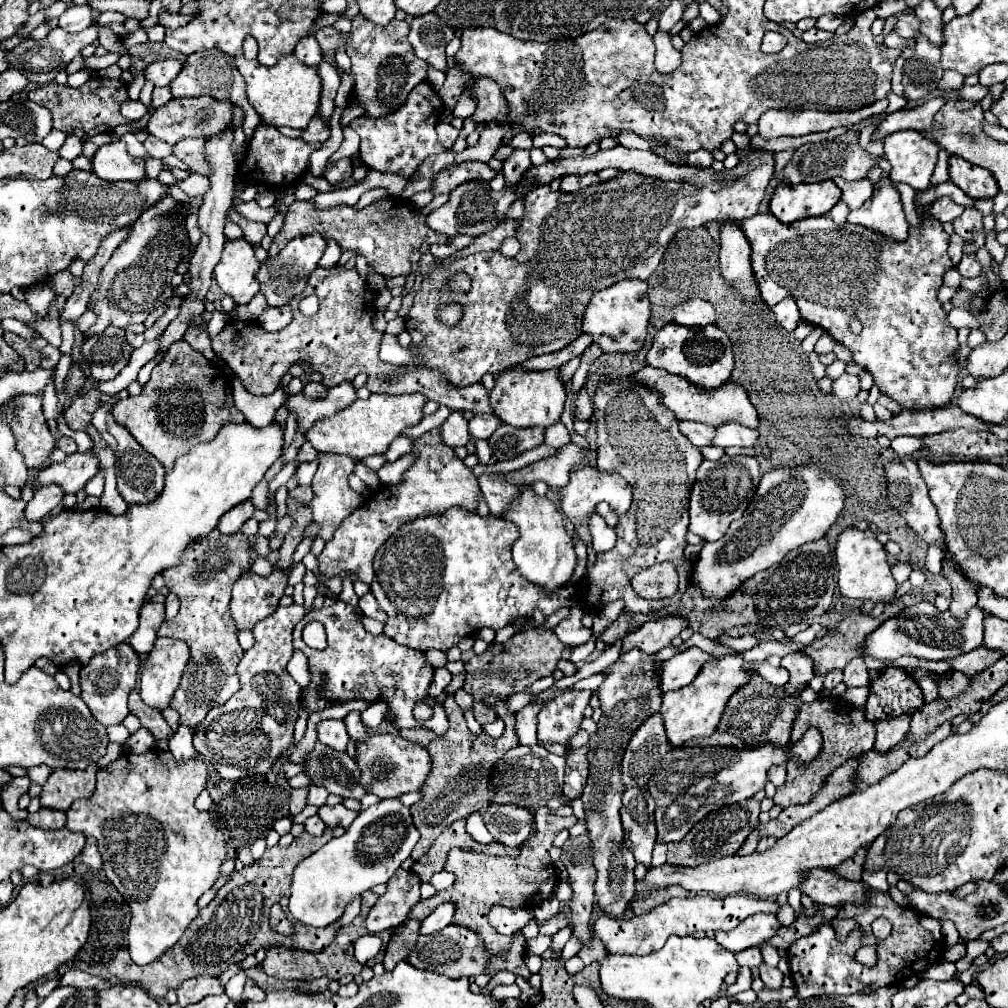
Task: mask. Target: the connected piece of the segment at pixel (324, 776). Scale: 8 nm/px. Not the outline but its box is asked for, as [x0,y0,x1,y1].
[302,741,366,799]

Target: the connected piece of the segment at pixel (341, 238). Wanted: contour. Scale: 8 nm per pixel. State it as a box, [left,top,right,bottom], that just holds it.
[270,199,448,277]

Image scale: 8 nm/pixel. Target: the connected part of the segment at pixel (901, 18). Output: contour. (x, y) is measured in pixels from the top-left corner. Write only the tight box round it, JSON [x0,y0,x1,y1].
[894,13,920,39]

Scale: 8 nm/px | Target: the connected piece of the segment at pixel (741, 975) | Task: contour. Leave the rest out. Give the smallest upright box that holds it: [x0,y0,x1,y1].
[726,967,752,995]

